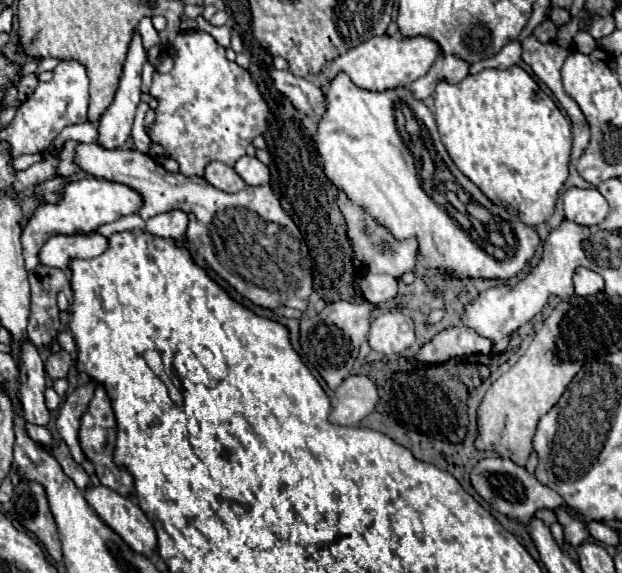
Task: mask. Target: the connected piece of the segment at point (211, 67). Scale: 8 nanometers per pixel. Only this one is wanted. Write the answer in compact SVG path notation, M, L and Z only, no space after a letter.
M180 32L168 52L172 52L174 56L174 68L168 74L154 72L150 86L150 96L158 100L156 118L148 130L152 142L162 144L166 156L174 158L180 164L180 172L184 176L204 176L204 168L212 160L234 166L236 160L246 154L246 146L252 144L256 136L264 136L272 122L272 110L264 94L260 92L258 82L250 76L246 68L240 68L236 62L230 62L226 58L224 48L208 32Z

